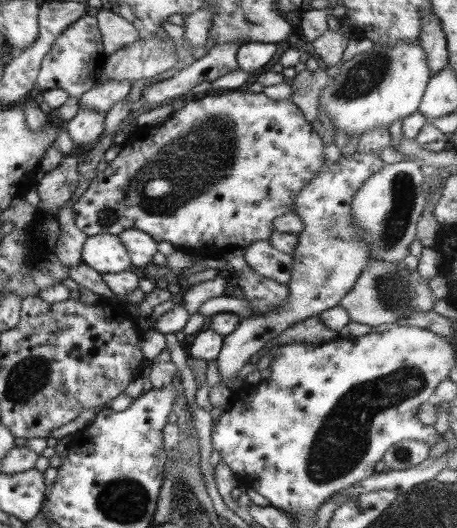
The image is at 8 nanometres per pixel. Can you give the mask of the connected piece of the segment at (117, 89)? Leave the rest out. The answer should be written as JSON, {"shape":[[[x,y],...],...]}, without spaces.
{"shape":[[[111,79],[103,84],[97,84],[78,97],[79,109],[95,109],[105,114],[113,104],[122,101],[127,96],[131,84],[117,83]]]}

